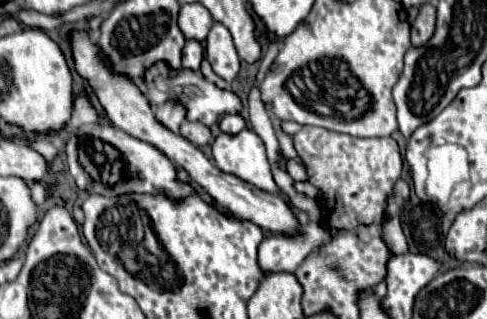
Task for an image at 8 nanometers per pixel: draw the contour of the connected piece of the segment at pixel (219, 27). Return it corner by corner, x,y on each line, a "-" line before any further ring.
214,22
206,38
206,58
212,70
226,82
232,82
240,70
240,56
236,52
232,36
228,28
220,22

